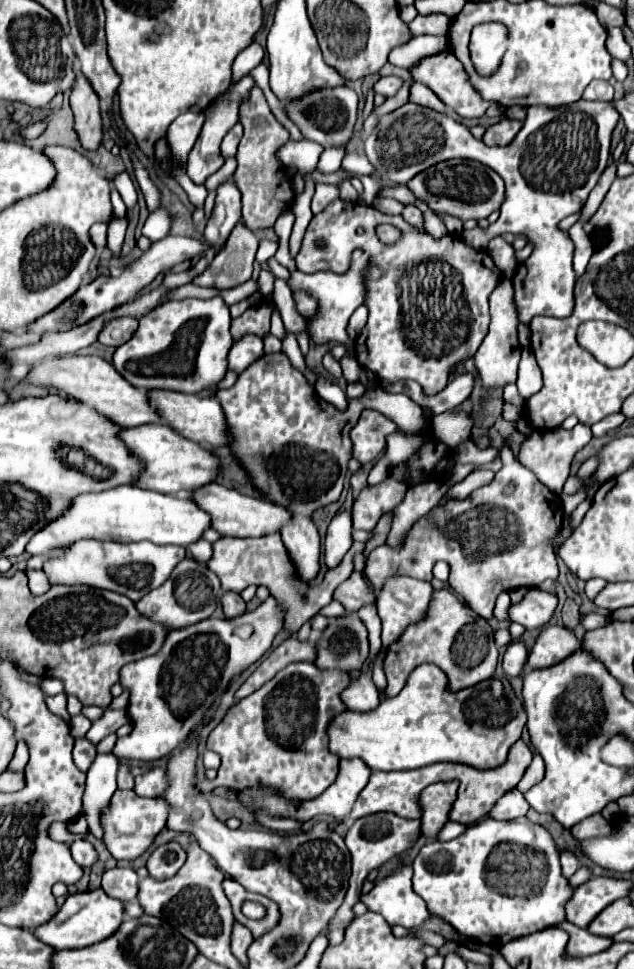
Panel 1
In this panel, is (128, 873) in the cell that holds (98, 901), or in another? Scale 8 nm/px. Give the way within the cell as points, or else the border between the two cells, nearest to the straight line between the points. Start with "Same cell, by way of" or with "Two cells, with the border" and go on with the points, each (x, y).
Two cells, with the border (102, 887), (102, 890), (104, 890), (104, 892), (106, 892), (108, 896), (124, 901), (125, 903)

